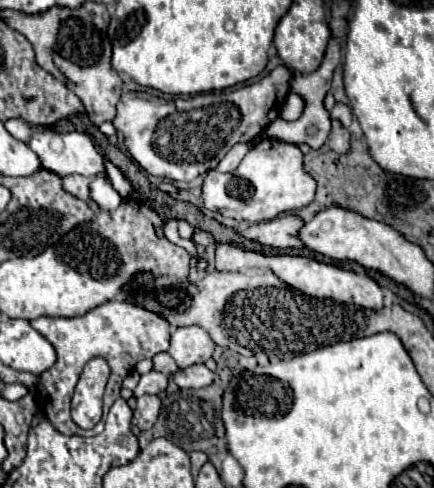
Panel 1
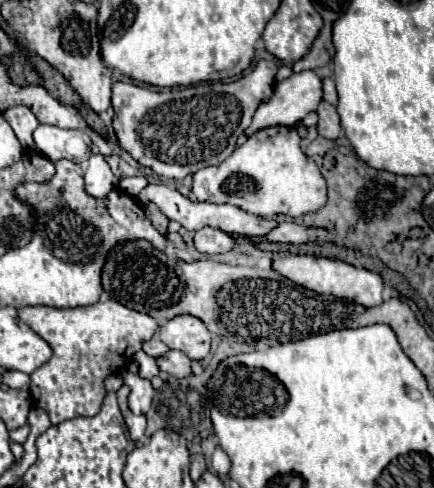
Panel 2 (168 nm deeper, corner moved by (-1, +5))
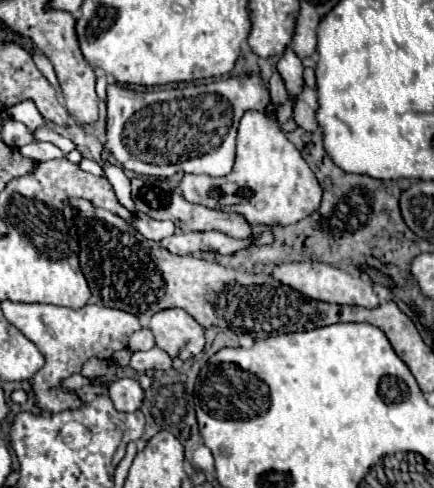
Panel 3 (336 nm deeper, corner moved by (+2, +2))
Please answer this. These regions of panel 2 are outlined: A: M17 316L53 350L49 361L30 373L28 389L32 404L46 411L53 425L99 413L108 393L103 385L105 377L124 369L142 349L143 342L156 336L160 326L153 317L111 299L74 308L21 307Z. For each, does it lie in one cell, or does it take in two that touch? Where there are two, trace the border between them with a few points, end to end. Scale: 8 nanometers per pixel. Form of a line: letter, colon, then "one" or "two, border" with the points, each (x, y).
A: one

